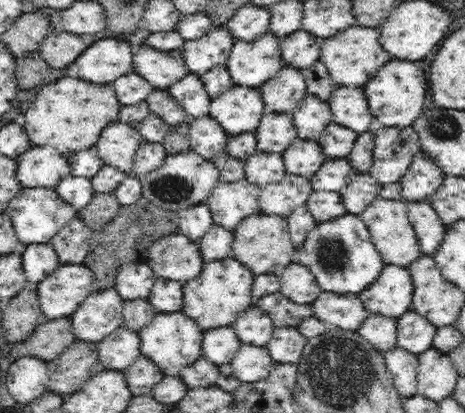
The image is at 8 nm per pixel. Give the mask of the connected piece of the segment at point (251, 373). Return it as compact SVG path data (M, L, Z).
M241 343L230 365L238 380L253 383L265 379L277 363L272 359L267 347Z

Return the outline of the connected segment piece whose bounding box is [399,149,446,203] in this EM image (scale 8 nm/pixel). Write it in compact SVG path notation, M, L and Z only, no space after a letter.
M422 149L414 155L406 174L399 180L401 196L407 202L427 199L443 183L446 174Z

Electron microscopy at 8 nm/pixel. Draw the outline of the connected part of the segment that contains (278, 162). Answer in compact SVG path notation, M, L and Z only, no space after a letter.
M257 151L245 159L244 174L246 180L260 188L277 183L287 173L282 154L270 151Z

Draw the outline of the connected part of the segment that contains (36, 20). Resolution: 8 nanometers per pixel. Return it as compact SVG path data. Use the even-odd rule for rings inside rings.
M30 12L21 14L6 32L1 35L8 50L16 58L25 58L29 53L39 50L48 30L49 20L46 14Z

